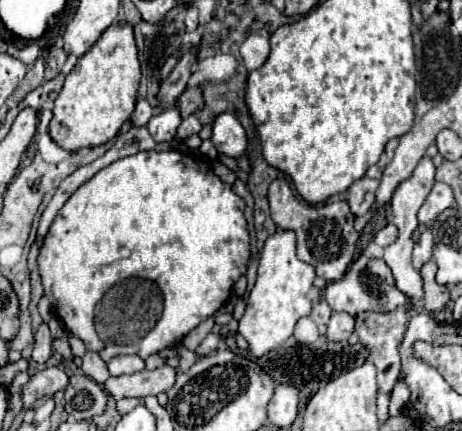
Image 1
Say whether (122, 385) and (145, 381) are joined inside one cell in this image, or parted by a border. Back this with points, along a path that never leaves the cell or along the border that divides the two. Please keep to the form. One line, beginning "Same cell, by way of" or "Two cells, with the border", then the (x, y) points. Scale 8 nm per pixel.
Same cell, by way of (137, 387)

